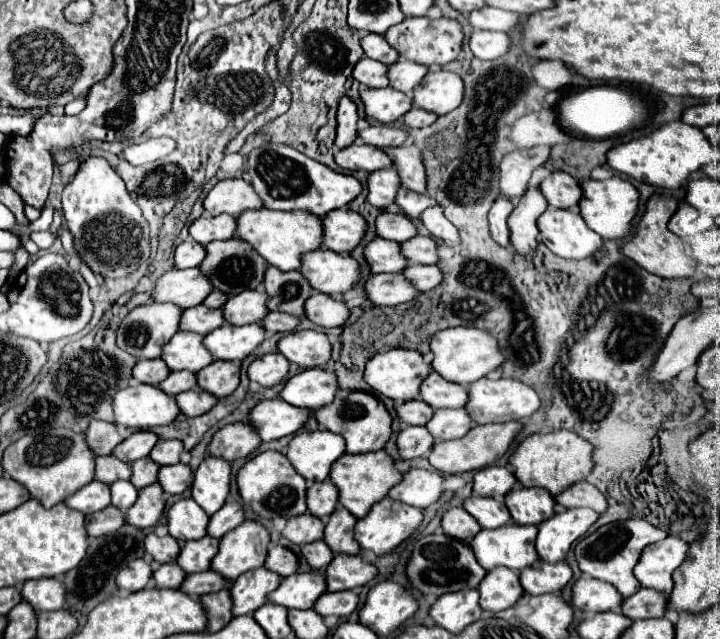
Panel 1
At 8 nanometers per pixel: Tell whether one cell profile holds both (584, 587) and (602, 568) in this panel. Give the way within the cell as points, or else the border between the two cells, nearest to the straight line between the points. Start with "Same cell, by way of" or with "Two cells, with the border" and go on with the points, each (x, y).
Two cells, with the border (584, 574), (597, 578), (597, 580), (603, 580), (603, 582), (609, 582), (609, 584), (617, 588), (624, 598)

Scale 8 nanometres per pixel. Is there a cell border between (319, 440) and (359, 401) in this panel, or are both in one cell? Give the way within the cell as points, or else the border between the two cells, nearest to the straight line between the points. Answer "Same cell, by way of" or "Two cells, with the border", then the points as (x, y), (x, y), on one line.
Two cells, with the border (320, 428), (327, 429), (329, 430), (329, 432), (334, 432), (335, 434), (340, 434), (341, 436), (343, 436), (344, 441), (346, 442), (346, 453)

